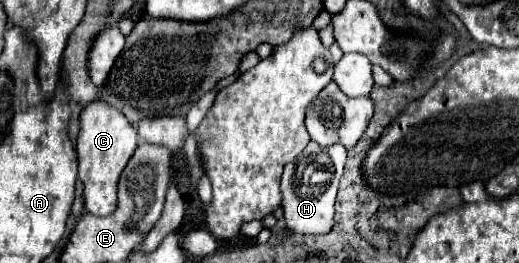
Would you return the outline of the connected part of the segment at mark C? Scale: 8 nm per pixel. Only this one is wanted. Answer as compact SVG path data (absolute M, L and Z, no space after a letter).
M92 101L82 109L78 133L78 177L84 183L84 211L96 217L108 217L118 207L118 181L128 165L128 159L138 147L136 127L130 125L120 111L106 107L102 101Z

